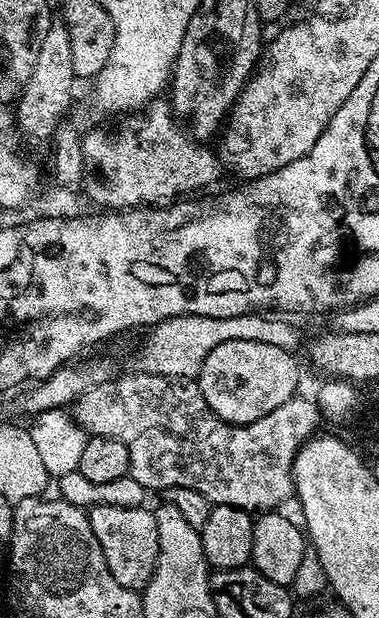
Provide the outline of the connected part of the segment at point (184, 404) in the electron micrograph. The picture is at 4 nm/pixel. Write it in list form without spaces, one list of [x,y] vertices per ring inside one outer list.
[[[131,371],[132,373],[121,372],[119,376],[106,383],[98,383],[92,385],[81,397],[76,398],[70,406],[70,413],[75,420],[79,421],[80,428],[85,433],[93,437],[109,437],[110,439],[118,439],[120,443],[126,443],[126,449],[130,451],[130,467],[128,468],[130,476],[138,479],[138,483],[142,483],[145,491],[163,491],[170,487],[190,487],[194,491],[198,491],[202,495],[206,495],[206,499],[213,505],[233,505],[239,509],[247,509],[249,511],[272,511],[279,507],[288,497],[293,496],[294,486],[292,484],[293,465],[295,464],[299,451],[303,448],[306,441],[317,432],[315,430],[322,424],[322,416],[317,402],[310,396],[302,397],[295,395],[288,401],[282,403],[280,407],[274,408],[268,415],[262,416],[254,422],[245,425],[234,425],[230,422],[223,421],[218,414],[206,403],[203,393],[199,389],[195,380],[187,377],[163,377],[162,375],[150,375],[149,373],[141,373],[139,371]]]

